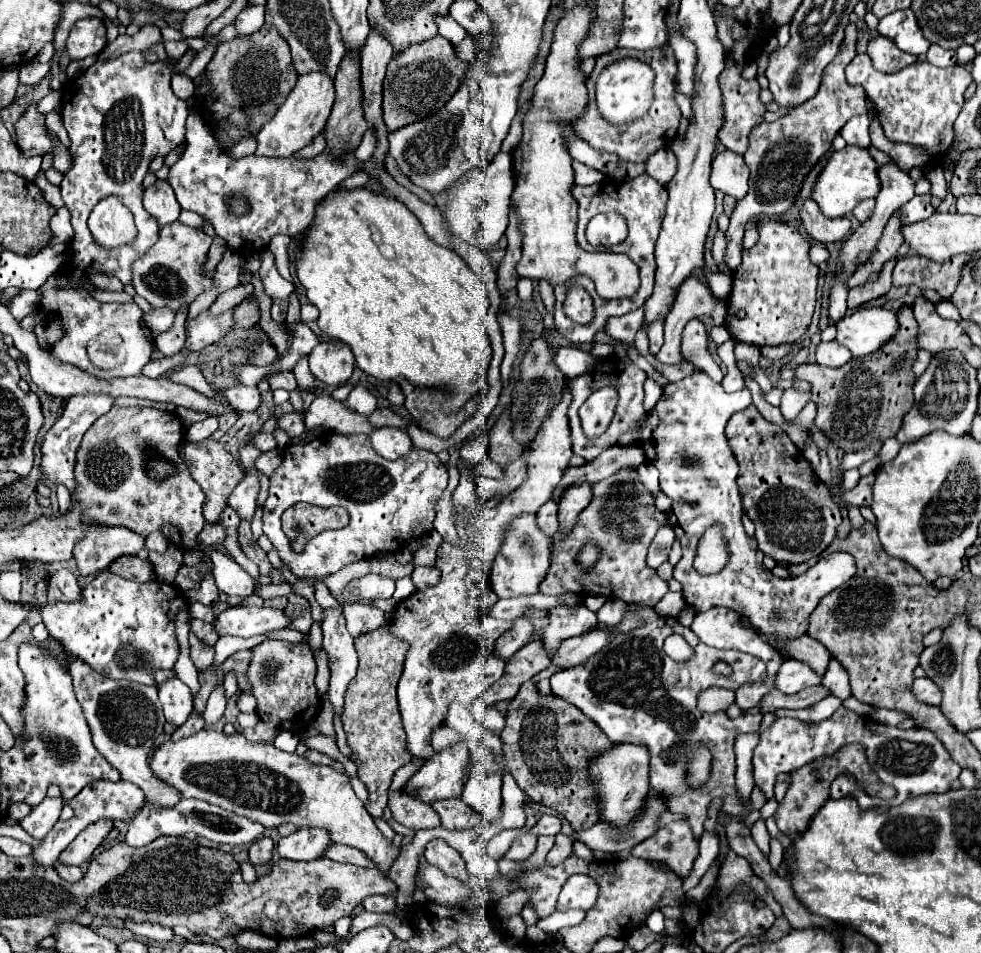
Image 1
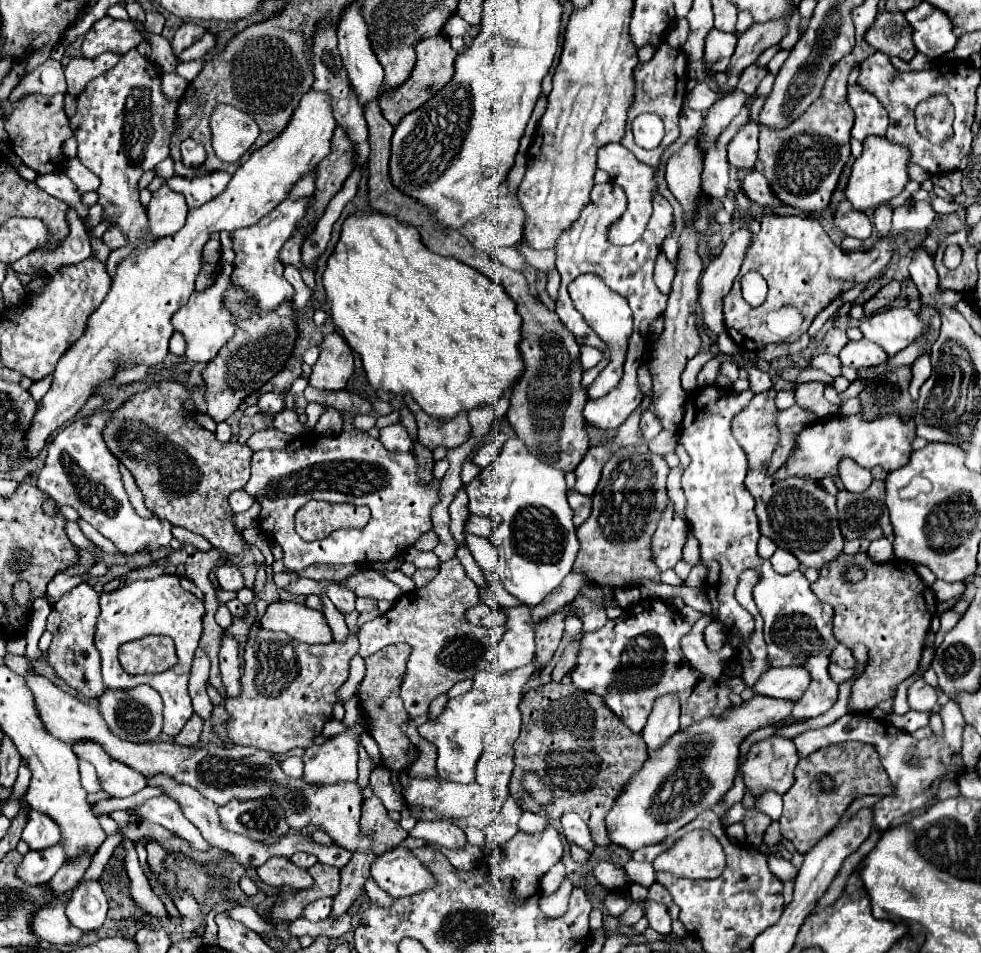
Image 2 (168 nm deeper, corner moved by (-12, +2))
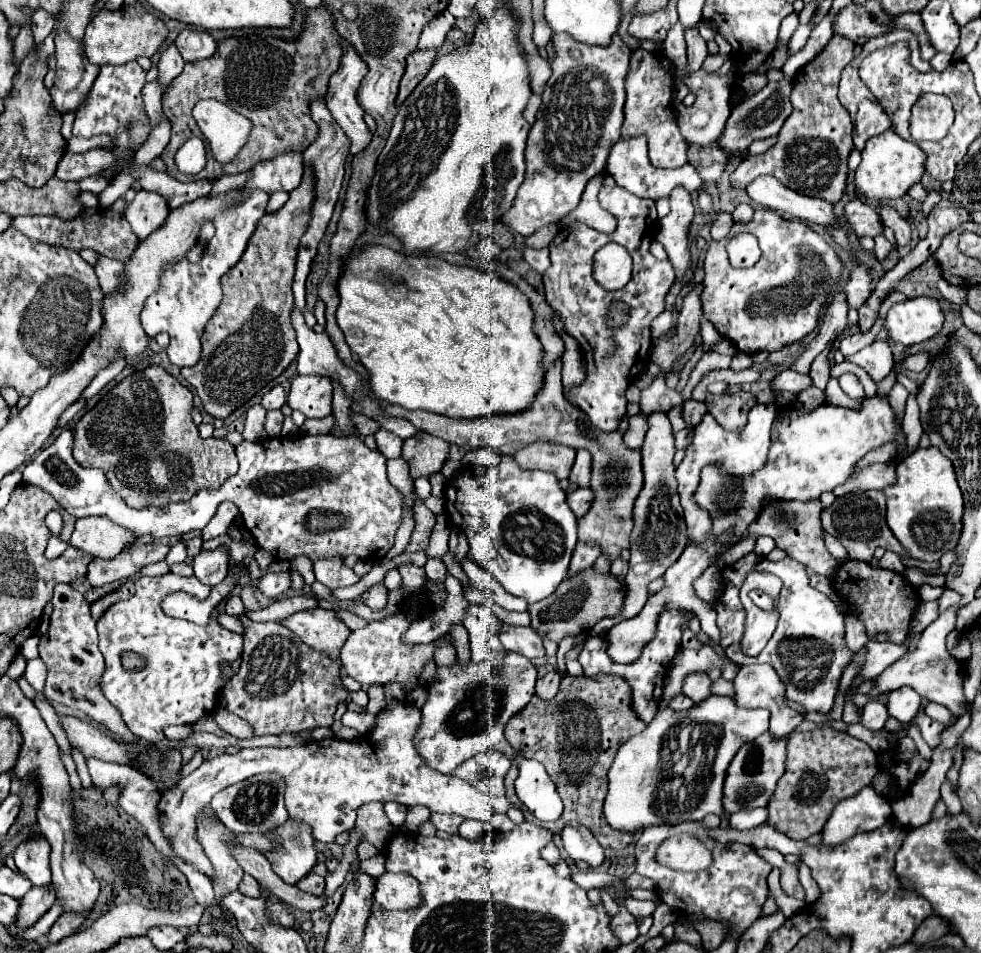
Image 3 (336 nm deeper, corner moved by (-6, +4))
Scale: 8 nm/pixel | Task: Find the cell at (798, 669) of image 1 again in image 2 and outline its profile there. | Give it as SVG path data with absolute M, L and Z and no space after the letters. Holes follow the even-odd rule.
M768 669L754 685L752 691L758 695L798 701L808 689L808 671L806 669Z

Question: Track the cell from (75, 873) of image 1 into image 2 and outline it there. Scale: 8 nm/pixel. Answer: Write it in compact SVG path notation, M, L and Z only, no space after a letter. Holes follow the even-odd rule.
M98 881L82 883L74 889L72 901L66 905L66 915L70 923L82 931L100 929L108 911L106 895Z

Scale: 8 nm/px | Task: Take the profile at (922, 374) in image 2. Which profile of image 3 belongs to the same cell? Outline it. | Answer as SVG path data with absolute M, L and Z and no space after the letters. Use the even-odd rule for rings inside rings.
M910 395L906 401L906 411L904 411L904 419L902 419L902 429L906 433L906 441L908 441L908 453L912 453L918 447L918 439L922 435L922 425L920 425L920 417L918 417L918 403L916 403L916 395Z

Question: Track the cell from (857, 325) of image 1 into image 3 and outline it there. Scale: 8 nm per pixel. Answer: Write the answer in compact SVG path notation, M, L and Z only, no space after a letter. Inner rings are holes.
M914 297L892 305L886 315L888 341L906 347L934 337L944 323L944 311L932 297Z

